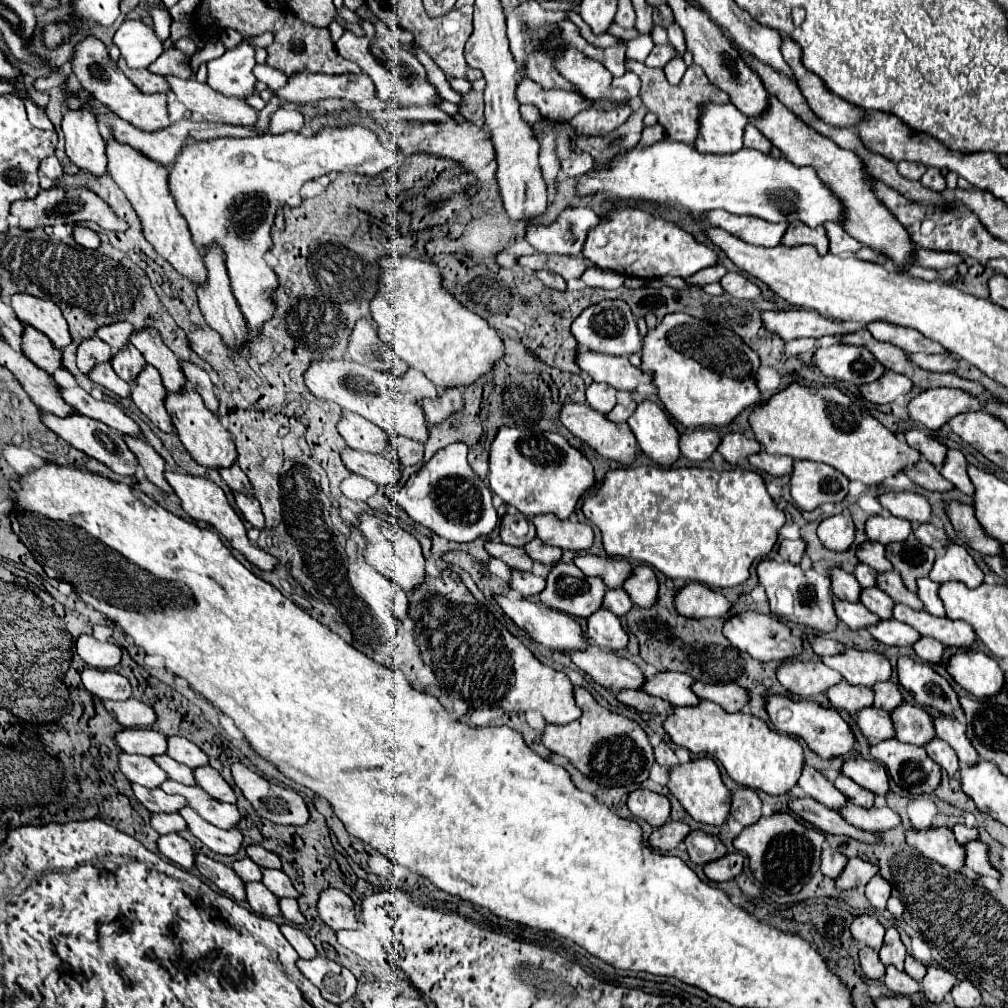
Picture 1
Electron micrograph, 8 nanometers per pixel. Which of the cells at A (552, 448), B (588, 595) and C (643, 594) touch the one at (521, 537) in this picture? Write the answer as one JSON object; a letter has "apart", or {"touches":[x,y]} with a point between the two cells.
{"A":{"touches":[522,513]},"B":"apart","C":"apart"}

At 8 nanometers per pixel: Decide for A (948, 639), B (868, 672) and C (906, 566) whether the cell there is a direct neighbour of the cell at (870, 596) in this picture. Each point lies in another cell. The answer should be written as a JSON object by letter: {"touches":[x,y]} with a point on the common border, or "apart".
{"A":{"touches":[892,610]},"B":"apart","C":"apart"}

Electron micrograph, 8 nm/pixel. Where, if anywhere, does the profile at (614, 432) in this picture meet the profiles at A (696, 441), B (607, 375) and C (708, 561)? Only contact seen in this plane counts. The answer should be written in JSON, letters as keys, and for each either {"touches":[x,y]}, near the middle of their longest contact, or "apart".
{"A":"apart","B":"apart","C":{"touches":[624,465]}}

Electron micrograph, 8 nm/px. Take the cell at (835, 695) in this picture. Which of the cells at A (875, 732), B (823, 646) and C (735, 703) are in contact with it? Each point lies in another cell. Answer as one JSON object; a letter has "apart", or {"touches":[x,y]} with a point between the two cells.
{"A":{"touches":[863,707]},"B":"apart","C":"apart"}

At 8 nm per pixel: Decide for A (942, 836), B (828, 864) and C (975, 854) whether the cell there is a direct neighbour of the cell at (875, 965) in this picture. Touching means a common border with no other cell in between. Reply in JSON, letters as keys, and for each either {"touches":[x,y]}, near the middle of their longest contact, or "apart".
{"A":"apart","B":"apart","C":"apart"}

